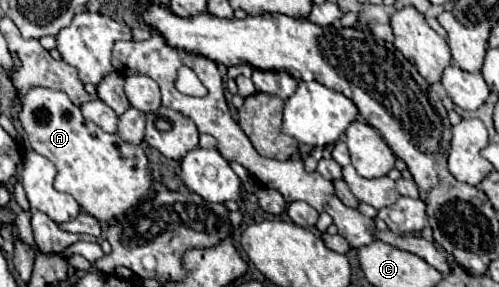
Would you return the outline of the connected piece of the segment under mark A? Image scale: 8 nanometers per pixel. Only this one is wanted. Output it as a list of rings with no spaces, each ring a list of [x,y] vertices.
[[[35,86],[29,88],[27,94],[19,96],[19,102],[17,118],[31,148],[49,158],[57,168],[53,182],[55,190],[71,194],[83,212],[95,216],[97,220],[111,220],[135,206],[147,194],[151,176],[143,150],[85,120],[81,110],[67,98],[65,92]]]

